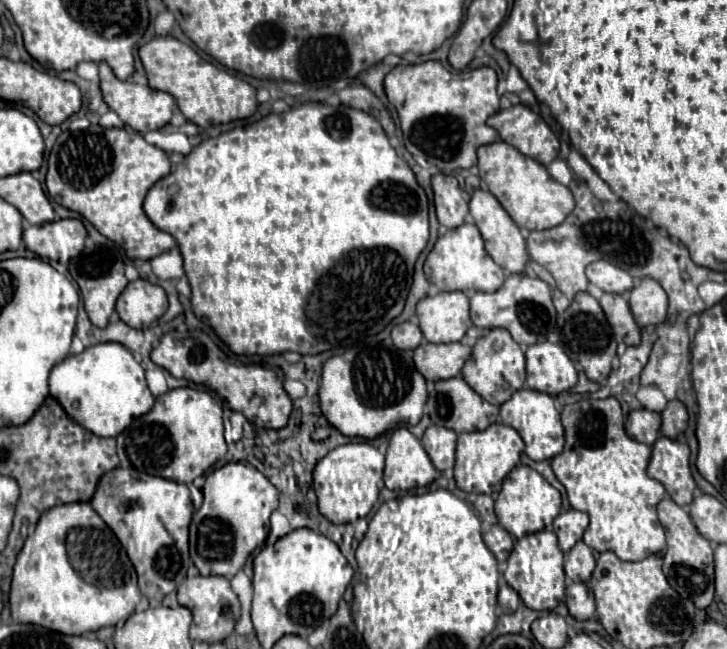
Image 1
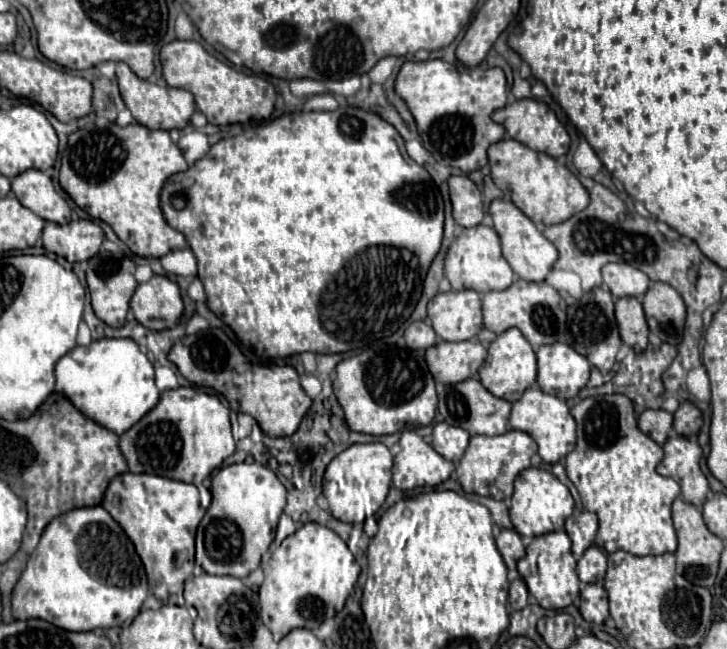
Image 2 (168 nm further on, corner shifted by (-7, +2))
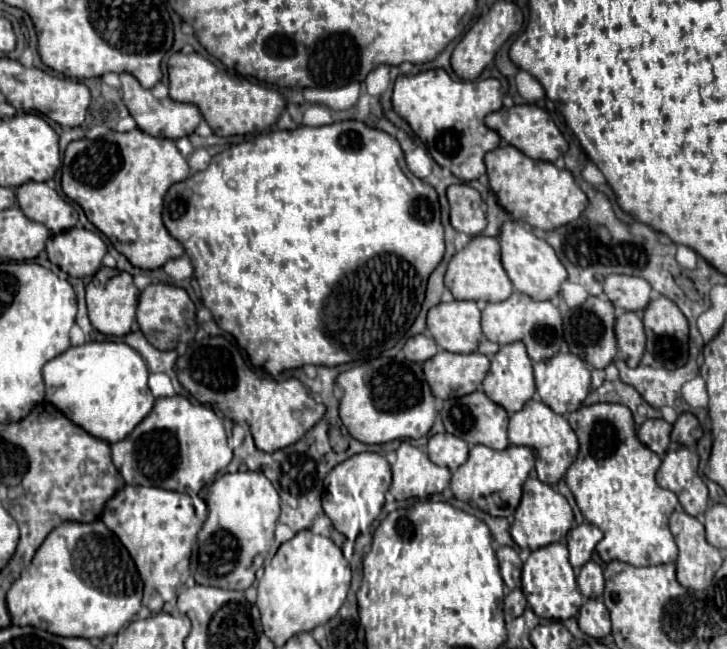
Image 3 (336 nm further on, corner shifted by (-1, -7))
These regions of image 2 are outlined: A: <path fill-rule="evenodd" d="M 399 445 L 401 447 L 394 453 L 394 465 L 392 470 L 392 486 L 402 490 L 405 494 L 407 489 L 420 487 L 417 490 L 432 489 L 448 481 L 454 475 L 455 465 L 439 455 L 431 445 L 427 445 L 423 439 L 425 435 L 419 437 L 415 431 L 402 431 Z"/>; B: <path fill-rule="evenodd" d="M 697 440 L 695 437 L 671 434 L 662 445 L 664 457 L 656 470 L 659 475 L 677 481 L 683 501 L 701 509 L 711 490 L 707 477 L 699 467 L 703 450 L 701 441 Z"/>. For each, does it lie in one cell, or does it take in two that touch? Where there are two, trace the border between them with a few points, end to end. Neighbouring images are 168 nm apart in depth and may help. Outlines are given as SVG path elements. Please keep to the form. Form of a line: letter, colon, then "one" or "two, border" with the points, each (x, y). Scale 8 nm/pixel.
A: one
B: one

